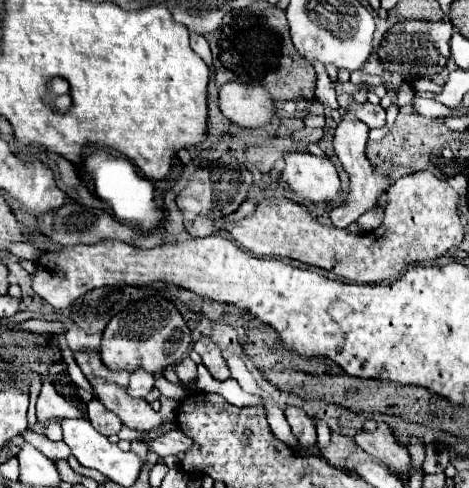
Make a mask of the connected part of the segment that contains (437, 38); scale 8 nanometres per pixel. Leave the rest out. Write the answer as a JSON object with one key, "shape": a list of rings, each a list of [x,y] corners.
{"shape":[[[443,19],[443,21],[401,21],[397,25],[393,25],[379,49],[377,49],[377,55],[379,59],[383,61],[383,67],[391,73],[399,73],[403,75],[403,79],[411,79],[411,77],[435,77],[443,71],[451,51],[449,51],[449,39],[451,39],[451,33],[453,33],[453,25],[449,19]]]}

